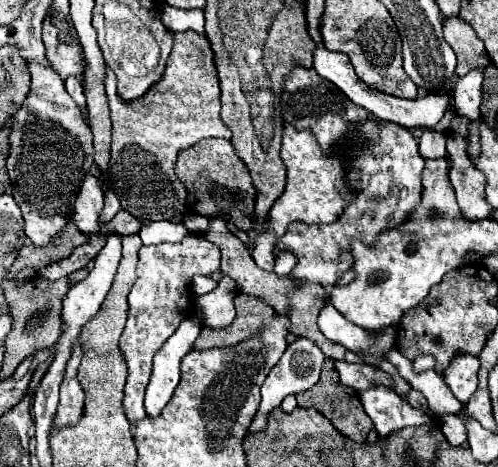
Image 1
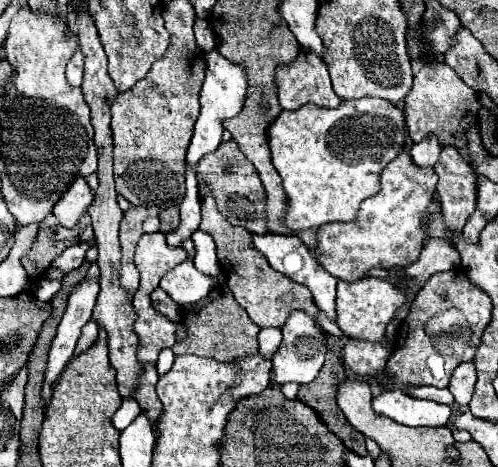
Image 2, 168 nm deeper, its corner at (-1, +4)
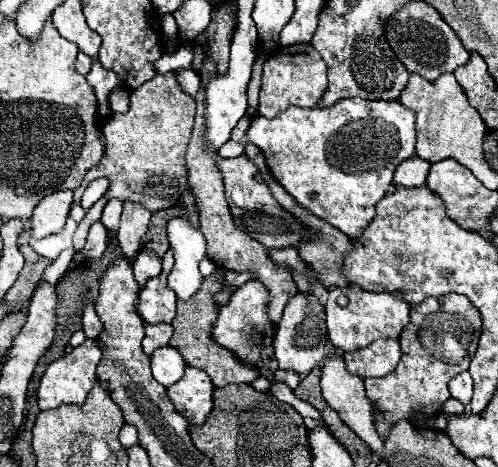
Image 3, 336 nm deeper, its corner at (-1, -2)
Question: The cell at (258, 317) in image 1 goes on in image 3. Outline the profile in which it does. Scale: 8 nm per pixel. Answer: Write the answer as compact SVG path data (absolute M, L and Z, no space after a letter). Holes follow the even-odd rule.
M216 268L208 278L204 278L202 288L190 298L190 300L178 300L176 306L176 318L172 320L172 328L174 334L168 342L168 346L176 348L184 360L188 362L188 366L204 370L214 386L226 386L226 384L240 384L240 382L254 382L258 378L256 370L252 370L252 366L244 366L244 362L236 362L236 358L232 358L232 354L228 354L228 350L224 350L222 346L216 346L216 342L212 342L212 338L208 338L208 330L212 328L212 318L216 316L218 306L214 304L214 292L210 288L210 284L216 284L214 276L218 276L220 268Z

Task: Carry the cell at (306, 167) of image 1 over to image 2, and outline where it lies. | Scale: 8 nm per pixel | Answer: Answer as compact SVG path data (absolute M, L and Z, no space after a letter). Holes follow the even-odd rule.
M382 98L344 100L334 110L326 108L320 110L312 104L294 112L284 110L270 126L268 134L270 134L272 162L284 180L284 192L286 192L286 212L282 216L282 224L290 232L300 232L300 228L302 230L318 228L328 222L356 220L360 202L378 192L378 172L388 162L392 162L398 156L400 148L406 144L404 112L400 112L400 108Z

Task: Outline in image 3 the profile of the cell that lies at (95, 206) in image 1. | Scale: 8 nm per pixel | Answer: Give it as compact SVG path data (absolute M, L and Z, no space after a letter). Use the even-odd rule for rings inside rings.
M72 190L66 192L54 192L46 198L42 198L32 216L30 216L30 236L32 238L44 238L48 234L54 234L62 230L66 216L70 212L72 204Z

